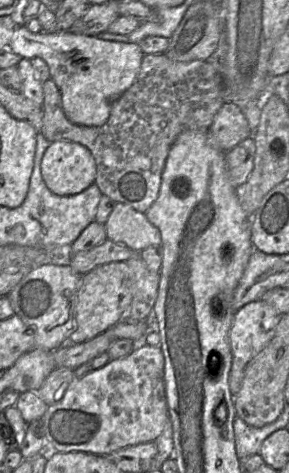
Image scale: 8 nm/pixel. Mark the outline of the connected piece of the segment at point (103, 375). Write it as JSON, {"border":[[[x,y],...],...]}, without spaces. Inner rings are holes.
{"border":[[[139,342],[127,356],[111,360],[105,366],[75,377],[63,398],[49,405],[41,418],[49,451],[63,453],[85,452],[108,455],[121,448],[154,442],[162,433],[169,418],[164,382],[165,359],[161,346]]]}

